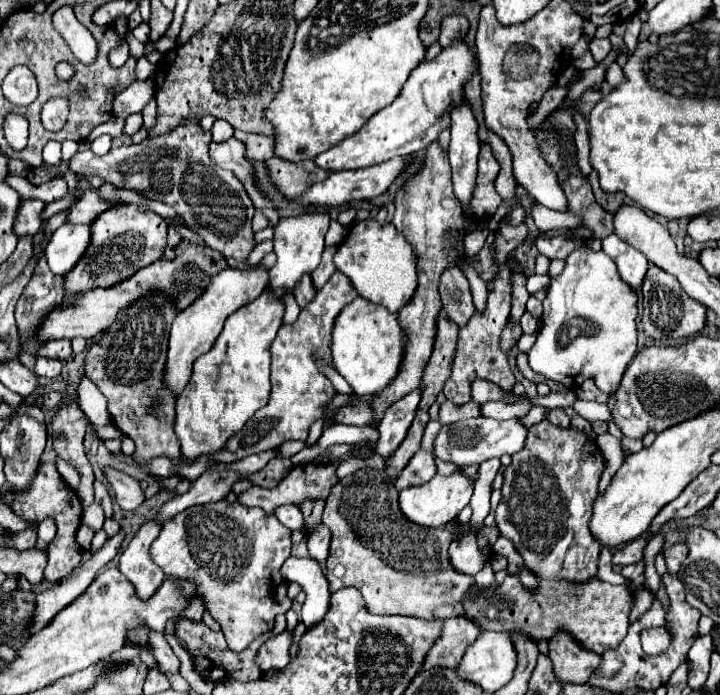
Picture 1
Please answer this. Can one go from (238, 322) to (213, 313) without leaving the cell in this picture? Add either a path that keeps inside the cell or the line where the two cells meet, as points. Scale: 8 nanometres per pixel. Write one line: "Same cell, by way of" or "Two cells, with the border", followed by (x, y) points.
Two cells, with the border (206, 353), (213, 348), (215, 341), (223, 332), (225, 321), (229, 318), (229, 315), (238, 311), (241, 307), (252, 303), (264, 292)

